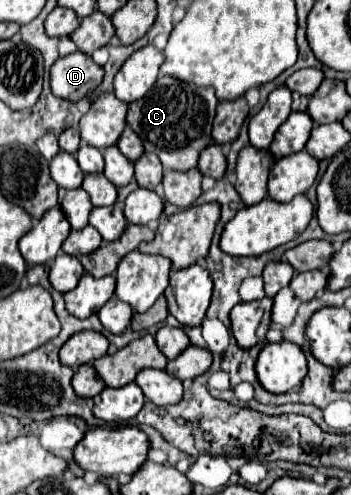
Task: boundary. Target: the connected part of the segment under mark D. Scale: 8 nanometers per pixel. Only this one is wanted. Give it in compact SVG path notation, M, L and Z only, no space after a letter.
M82 52L58 58L50 70L52 94L70 102L84 100L102 84L102 78L104 68Z

